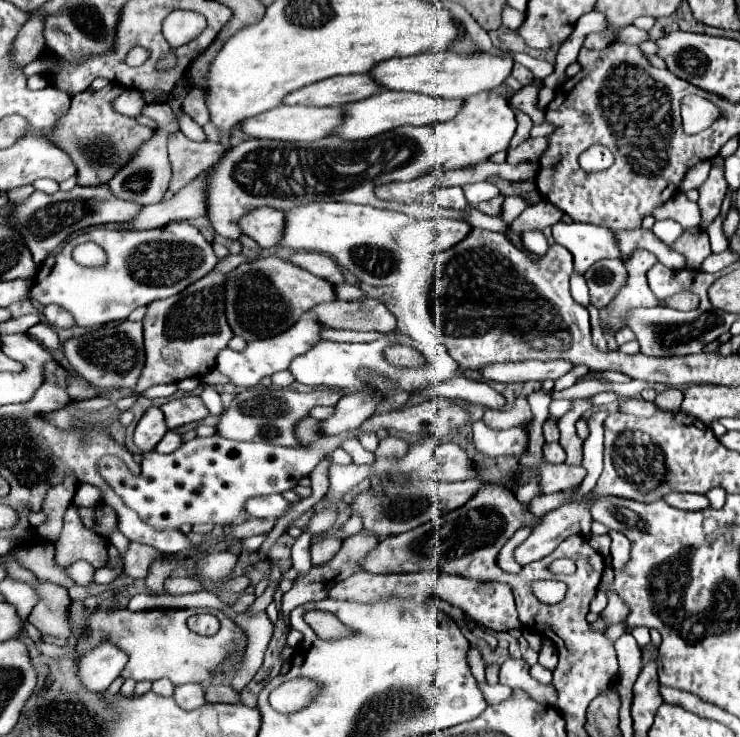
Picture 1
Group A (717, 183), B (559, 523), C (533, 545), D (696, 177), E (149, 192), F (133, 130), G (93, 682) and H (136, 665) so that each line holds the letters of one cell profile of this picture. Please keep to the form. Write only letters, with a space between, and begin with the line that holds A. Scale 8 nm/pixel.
A
B C
D
E
F
G
H

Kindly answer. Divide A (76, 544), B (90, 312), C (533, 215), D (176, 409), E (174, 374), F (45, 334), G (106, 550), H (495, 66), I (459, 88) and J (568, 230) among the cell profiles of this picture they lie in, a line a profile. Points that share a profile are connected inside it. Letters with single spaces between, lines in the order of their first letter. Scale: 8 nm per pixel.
A G
B
C
D
E
F
H I
J

